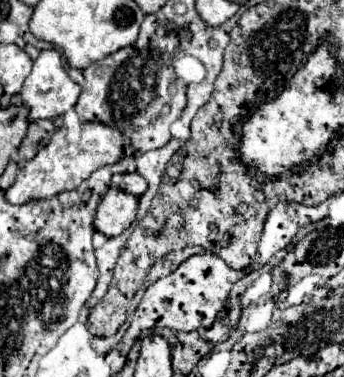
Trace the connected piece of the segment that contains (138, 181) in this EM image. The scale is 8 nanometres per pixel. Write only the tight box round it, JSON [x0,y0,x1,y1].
[112,174,146,196]

